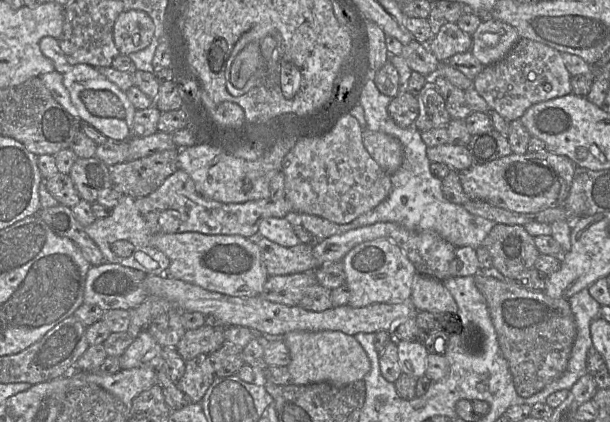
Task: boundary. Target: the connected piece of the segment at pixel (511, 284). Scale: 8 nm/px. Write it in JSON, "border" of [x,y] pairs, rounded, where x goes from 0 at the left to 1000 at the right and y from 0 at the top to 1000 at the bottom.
{"border":[[[789,645],[777,664],[797,711],[846,929],[854,941],[869,941],[918,896],[930,874],[946,794],[931,709],[903,706],[890,687],[864,685],[843,666],[820,666]]]}

